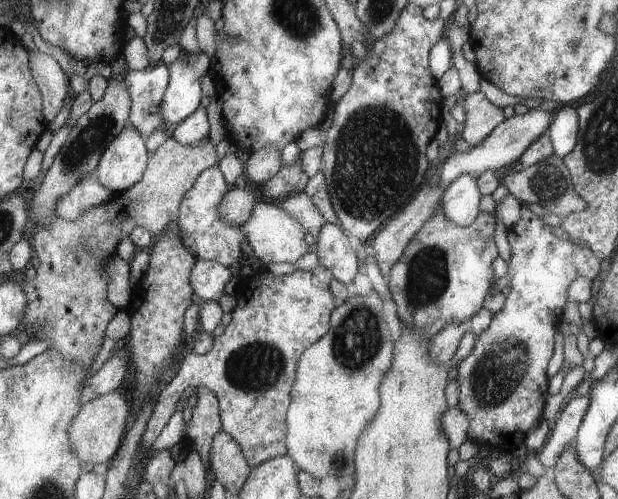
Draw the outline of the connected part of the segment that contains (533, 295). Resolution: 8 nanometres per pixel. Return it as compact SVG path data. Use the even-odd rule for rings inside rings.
M520 204L520 219L506 230L510 247L510 257L506 261L509 292L504 297L501 309L492 314L489 325L474 339L469 355L456 364L459 390L456 407L468 419L465 431L467 439L477 445L479 450L511 452L519 443L524 443L528 431L535 427L533 423L539 419L547 397L545 369L553 353L553 335L565 305L565 289L575 278L593 279L600 271L601 260L589 247L577 247L573 241L561 241L561 237L557 239L551 233L551 227L547 227L537 214L524 205Z

